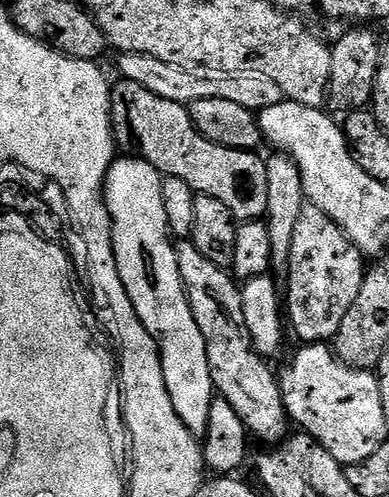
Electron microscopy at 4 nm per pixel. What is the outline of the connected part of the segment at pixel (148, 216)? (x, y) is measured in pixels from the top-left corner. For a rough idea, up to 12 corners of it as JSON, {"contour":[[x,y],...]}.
{"contour":[[139,157],[108,170],[118,277],[158,345],[182,425],[214,388],[162,205]]}

